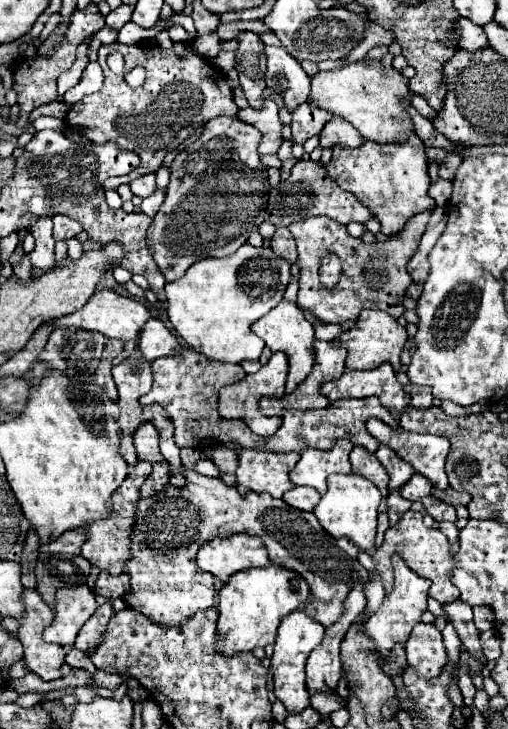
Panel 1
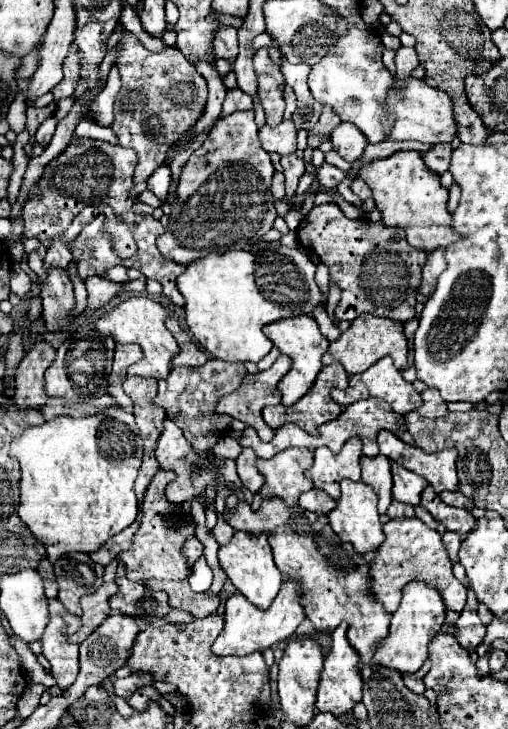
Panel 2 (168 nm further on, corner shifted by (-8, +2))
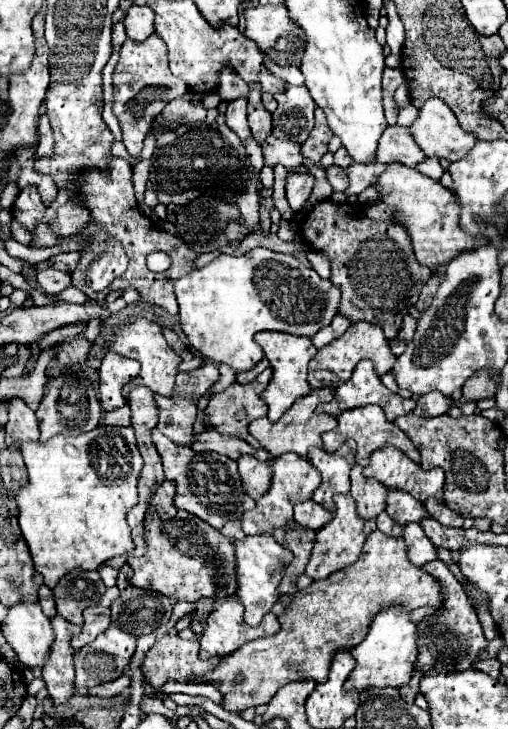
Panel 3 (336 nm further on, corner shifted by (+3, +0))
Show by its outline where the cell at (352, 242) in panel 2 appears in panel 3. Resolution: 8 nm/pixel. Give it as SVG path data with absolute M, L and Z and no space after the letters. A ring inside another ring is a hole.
M326 199L308 213L300 233L312 249L330 257L330 279L342 291L340 315L352 317L352 321L376 323L384 329L386 339L394 339L402 329L404 315L416 305L424 281L432 275L428 267L416 261L404 225L396 225L380 201L372 205L350 205Z

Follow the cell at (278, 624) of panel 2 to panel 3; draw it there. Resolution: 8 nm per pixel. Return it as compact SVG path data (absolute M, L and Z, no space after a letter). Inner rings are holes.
M228 599L206 619L206 631L200 635L200 657L230 655L244 643L274 635L278 629L280 623L274 613L268 613L258 627L244 625L238 599Z

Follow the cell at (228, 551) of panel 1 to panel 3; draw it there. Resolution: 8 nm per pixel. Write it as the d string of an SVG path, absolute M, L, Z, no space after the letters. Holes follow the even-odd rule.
M254 535L236 541L236 573L238 573L238 597L240 603L246 607L244 621L252 627L260 625L262 617L272 611L272 607L280 601L278 585L284 575L284 565L292 561L292 551L280 545L274 537L268 535Z

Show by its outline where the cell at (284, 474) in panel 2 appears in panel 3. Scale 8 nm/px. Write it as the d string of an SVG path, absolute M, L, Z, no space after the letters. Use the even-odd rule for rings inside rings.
M286 453L286 455L270 461L270 467L274 473L270 491L262 499L258 499L258 505L254 509L244 513L242 529L246 535L272 535L272 537L276 537L276 541L280 541L284 545L286 531L294 525L294 517L292 517L294 505L312 499L312 493L320 487L322 477L320 477L318 469L310 465L308 459L302 459L294 453Z

